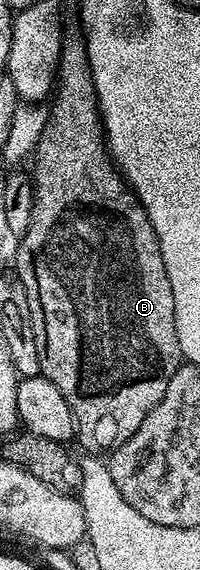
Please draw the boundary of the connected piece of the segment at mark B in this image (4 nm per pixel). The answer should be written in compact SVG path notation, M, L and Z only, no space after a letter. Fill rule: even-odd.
M59 61L59 70L57 72L57 86L53 91L53 100L55 104L49 107L49 114L47 117L47 124L43 127L43 136L39 138L37 148L33 153L33 160L35 159L35 204L31 207L31 218L26 220L25 230L22 232L21 238L19 239L19 253L23 256L23 271L24 276L35 274L35 285L39 293L37 297L32 297L29 301L29 313L33 317L33 333L37 337L37 357L39 358L39 374L44 375L49 381L53 381L53 385L57 385L57 389L61 389L61 397L65 397L65 401L69 401L69 409L73 413L75 418L75 430L77 432L77 443L80 443L84 448L82 449L87 453L110 453L115 450L116 447L120 447L125 441L129 441L137 429L141 429L141 421L145 421L145 417L149 417L149 413L156 407L161 401L161 397L165 397L165 389L169 389L169 381L173 381L173 373L177 373L177 369L181 365L183 354L179 348L179 342L177 341L177 325L175 324L175 310L173 309L173 285L169 285L169 273L165 273L165 261L161 257L161 245L157 241L157 233L153 229L153 225L149 221L147 211L136 199L134 191L127 186L127 180L123 178L122 174L117 170L116 164L113 162L108 150L107 140L105 138L105 132L103 129L103 121L99 113L99 98L95 92L95 86L93 85L93 77L91 76L91 66L85 65L85 73L65 73L65 61ZM27 231L39 231L35 233L35 243L31 243L31 237Z

